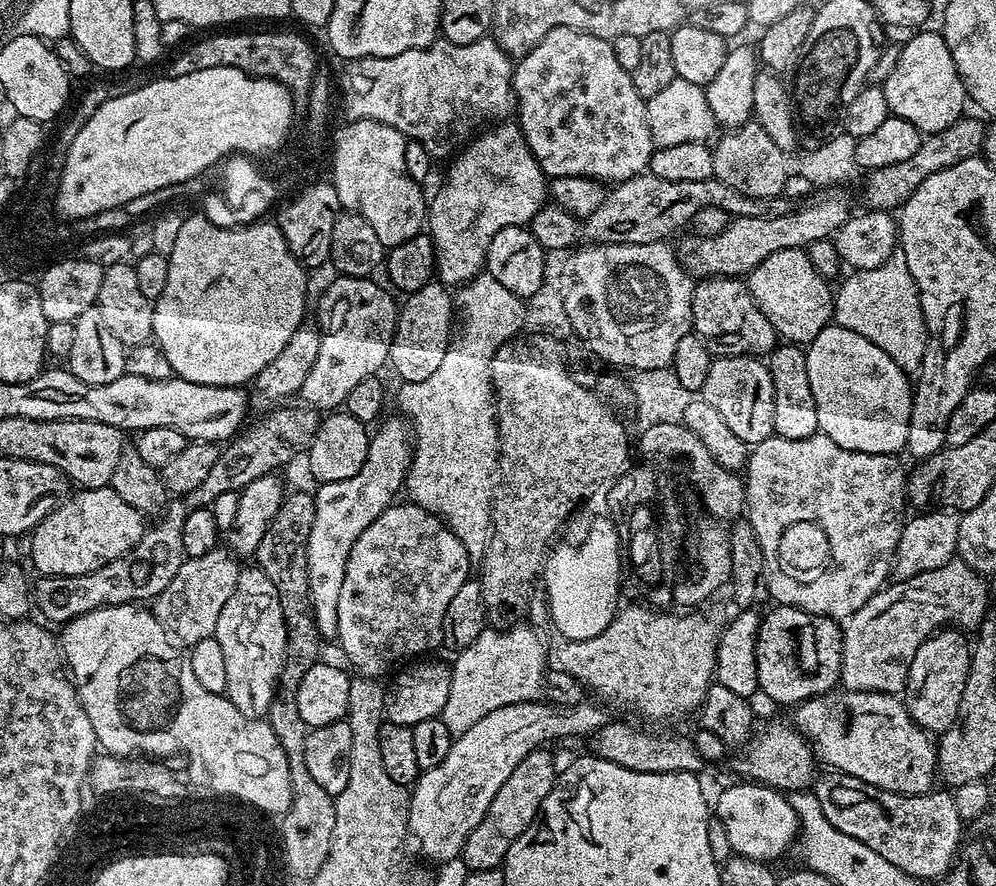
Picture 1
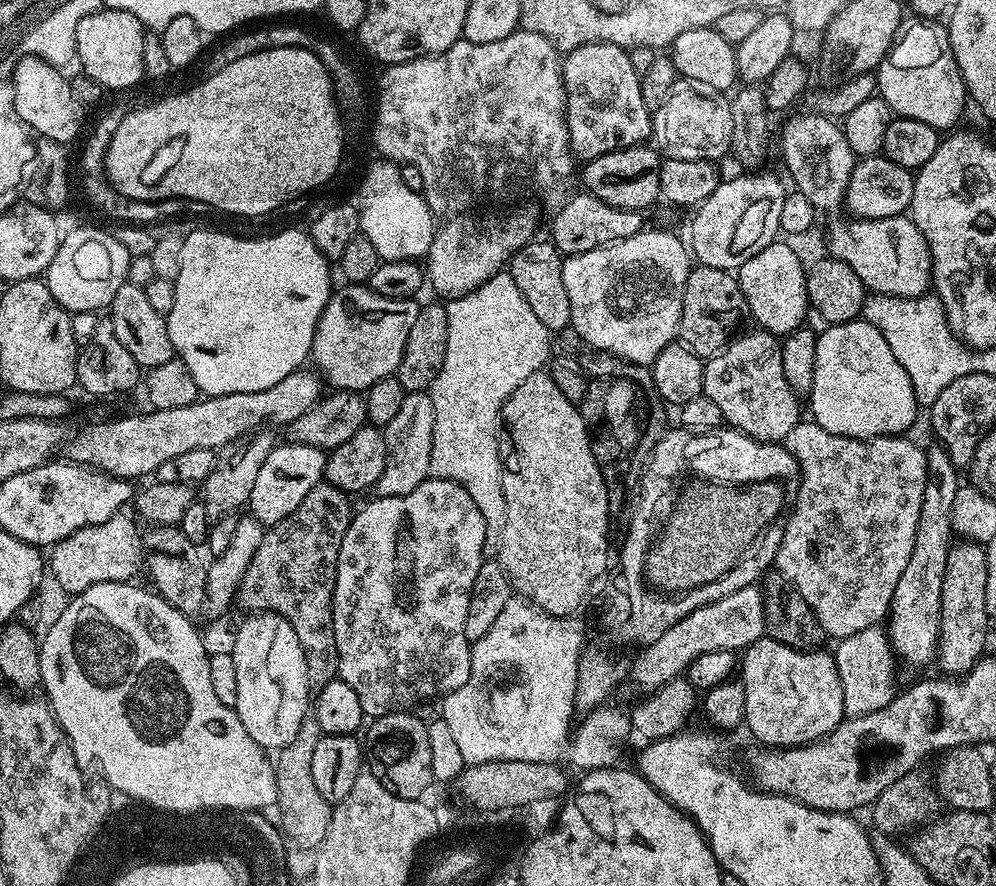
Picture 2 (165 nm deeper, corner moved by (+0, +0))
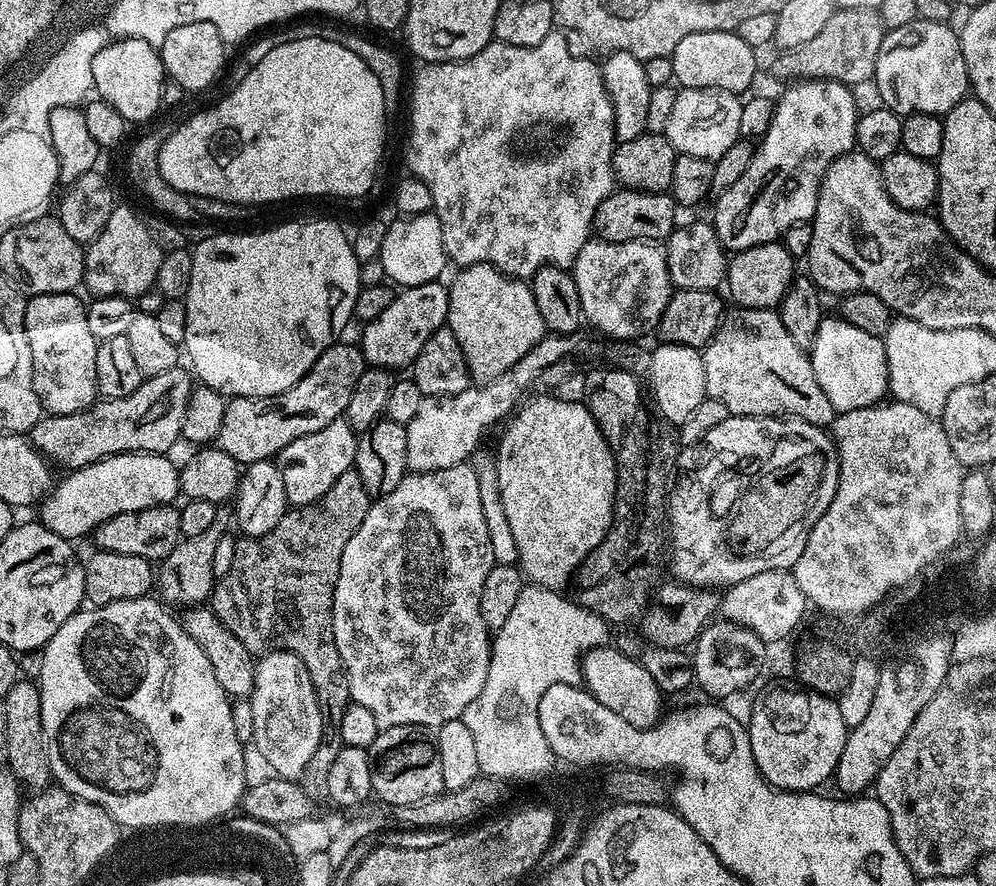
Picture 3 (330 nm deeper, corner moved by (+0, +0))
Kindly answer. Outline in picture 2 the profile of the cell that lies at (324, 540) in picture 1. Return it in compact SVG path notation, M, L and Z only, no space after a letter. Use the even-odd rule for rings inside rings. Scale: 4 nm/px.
M409 392L402 402L402 410L384 429L384 441L388 447L386 470L378 478L374 489L376 496L401 496L410 494L421 482L429 479L430 446L434 438L434 406L428 392Z

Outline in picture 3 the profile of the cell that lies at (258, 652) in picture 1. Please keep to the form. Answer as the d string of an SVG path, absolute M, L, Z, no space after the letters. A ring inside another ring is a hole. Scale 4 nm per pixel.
M283 650L263 653L254 665L254 686L250 697L254 710L251 743L256 744L261 758L280 779L299 781L306 762L310 762L314 750L318 750L326 732L310 674L293 652Z

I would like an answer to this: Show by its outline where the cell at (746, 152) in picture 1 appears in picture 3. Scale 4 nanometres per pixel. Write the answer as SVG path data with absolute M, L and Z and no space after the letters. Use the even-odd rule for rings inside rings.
M836 8L830 22L822 26L822 31L815 38L810 38L806 46L790 48L779 53L780 57L772 64L772 76L776 80L791 81L793 78L807 78L809 80L837 80L839 84L857 86L873 79L876 75L878 50L884 41L886 29L884 20L875 8L870 10L854 10L853 8Z

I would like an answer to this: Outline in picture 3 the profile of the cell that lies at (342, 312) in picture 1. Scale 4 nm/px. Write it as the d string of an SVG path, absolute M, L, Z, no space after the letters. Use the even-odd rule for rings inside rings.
M433 282L405 288L396 292L394 302L378 318L363 325L364 333L358 339L358 347L364 359L373 368L397 370L407 369L416 356L426 346L426 338L434 330L445 327L448 319L448 290L443 283Z

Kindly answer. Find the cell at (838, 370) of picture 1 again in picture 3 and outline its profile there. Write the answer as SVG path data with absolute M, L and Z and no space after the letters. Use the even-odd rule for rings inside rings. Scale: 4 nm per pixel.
M825 315L818 326L818 338L814 338L810 355L818 386L822 386L837 414L869 408L889 395L888 363L883 339L858 329L839 315Z

